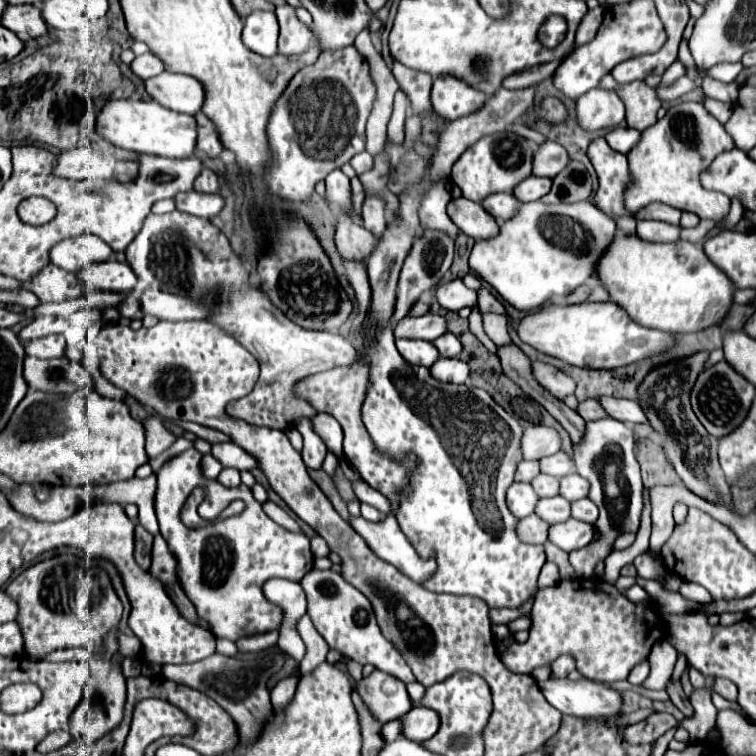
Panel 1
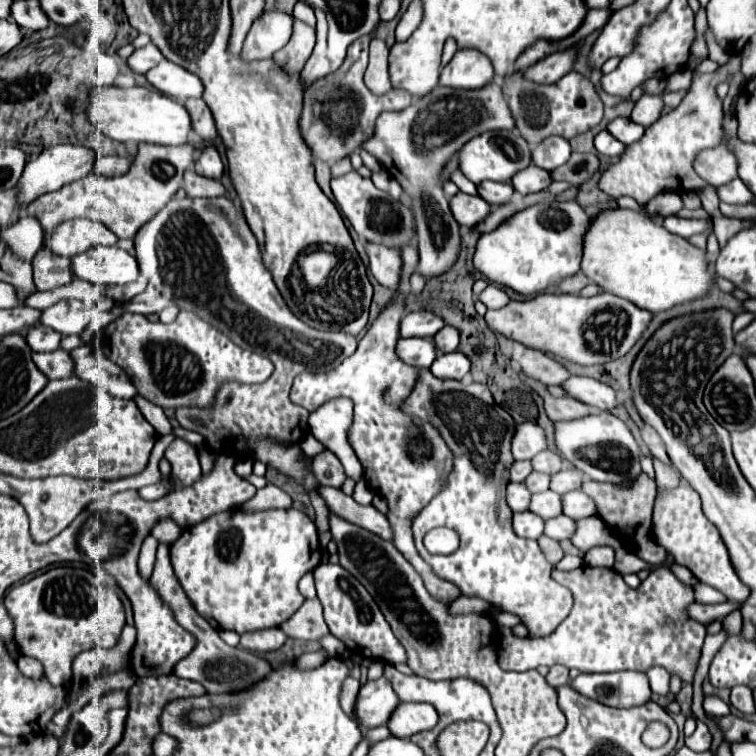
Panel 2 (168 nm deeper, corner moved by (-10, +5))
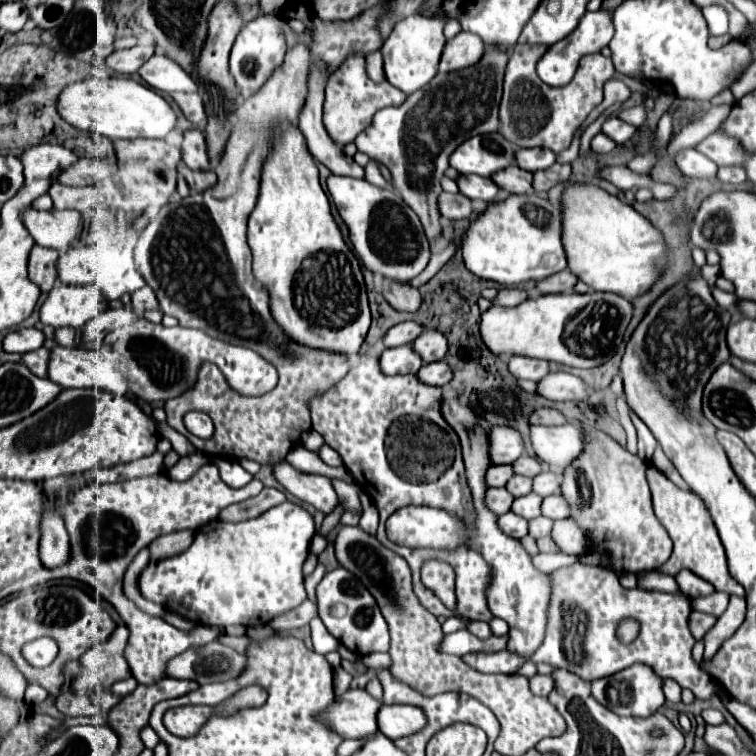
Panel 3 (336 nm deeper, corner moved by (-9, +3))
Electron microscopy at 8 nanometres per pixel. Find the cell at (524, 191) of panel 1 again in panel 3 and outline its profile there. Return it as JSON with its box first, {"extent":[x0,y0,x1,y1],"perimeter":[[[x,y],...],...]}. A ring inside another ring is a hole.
{"extent":[492,165,532,195],"perimeter":[[[518,165],[506,167],[506,171],[498,171],[492,179],[502,191],[514,193],[514,195],[524,195],[532,189],[532,173],[520,169]]]}

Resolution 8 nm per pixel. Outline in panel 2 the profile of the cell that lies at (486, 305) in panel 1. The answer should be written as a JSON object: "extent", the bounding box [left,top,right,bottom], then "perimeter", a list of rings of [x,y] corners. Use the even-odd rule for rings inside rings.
{"extent":[485,293,651,365],"perimeter":[[[541,293],[533,299],[511,301],[503,309],[487,311],[485,321],[495,333],[519,343],[527,343],[531,349],[537,349],[541,353],[551,353],[567,361],[573,361],[577,365],[601,365],[601,363],[609,363],[611,359],[623,357],[635,345],[635,341],[641,337],[643,329],[651,321],[651,313],[645,309],[639,309],[631,301],[625,301],[613,293],[599,293],[589,299],[581,295],[569,295],[569,293],[561,293],[561,295]]]}

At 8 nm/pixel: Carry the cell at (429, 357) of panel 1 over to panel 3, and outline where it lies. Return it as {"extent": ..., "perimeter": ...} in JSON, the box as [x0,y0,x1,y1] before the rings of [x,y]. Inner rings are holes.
{"extent":[380,345,424,375],"perimeter":[[[398,345],[384,349],[380,355],[380,367],[386,375],[406,375],[406,373],[418,373],[418,369],[424,365],[422,357],[414,351],[412,345]]]}

